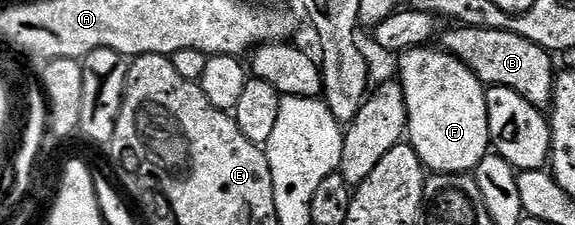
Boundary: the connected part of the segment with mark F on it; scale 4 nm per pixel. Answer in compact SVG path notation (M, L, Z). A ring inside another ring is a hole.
M435 46L409 48L398 57L399 75L406 108L405 136L411 148L419 155L424 169L435 174L467 174L480 164L491 148L487 94L485 86L471 71L446 50L438 52Z

